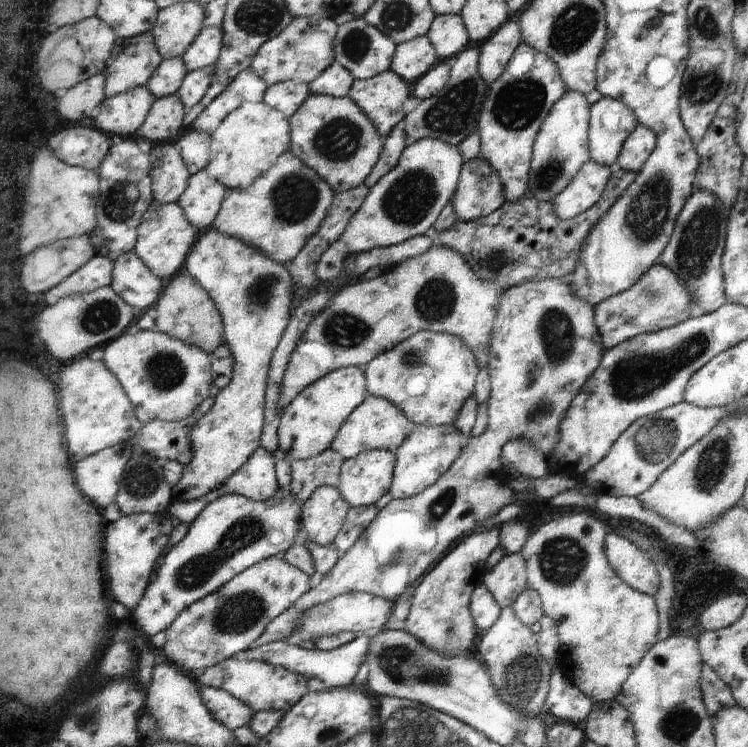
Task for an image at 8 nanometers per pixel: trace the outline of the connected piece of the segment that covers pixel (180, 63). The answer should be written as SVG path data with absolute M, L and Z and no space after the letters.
M182 57L164 59L154 70L154 74L145 84L145 87L156 98L176 95L186 73L187 70Z

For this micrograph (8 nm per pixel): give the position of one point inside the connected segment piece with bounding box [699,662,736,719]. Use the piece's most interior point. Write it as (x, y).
(717, 695)

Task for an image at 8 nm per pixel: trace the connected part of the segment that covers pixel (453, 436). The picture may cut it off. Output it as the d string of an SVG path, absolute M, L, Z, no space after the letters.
M416 425L406 440L395 450L395 469L389 493L393 499L405 499L420 494L434 484L458 458L464 435L454 425L427 427Z

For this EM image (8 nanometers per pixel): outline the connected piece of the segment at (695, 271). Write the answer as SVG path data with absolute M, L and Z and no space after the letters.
M698 186L686 199L675 222L673 233L658 262L672 269L677 279L691 292L691 299L704 309L705 314L730 303L726 296L721 265L721 256L727 239L729 209L720 197Z

